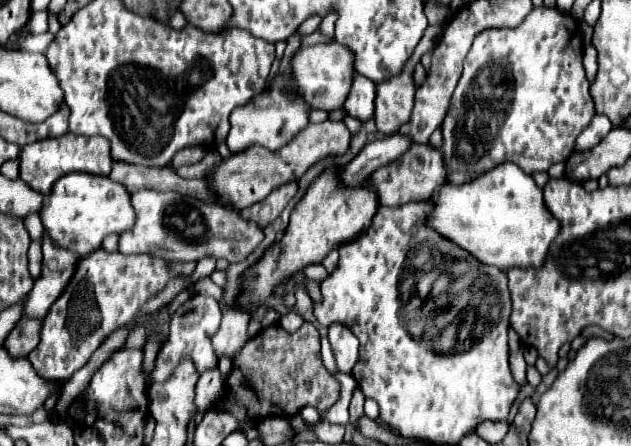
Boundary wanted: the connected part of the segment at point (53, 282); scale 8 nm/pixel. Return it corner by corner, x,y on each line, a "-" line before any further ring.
43,234
43,266
39,278
35,278
33,290
25,296
23,318
43,318
47,314
49,306
59,298
71,280
77,260
77,254
53,246
49,236

